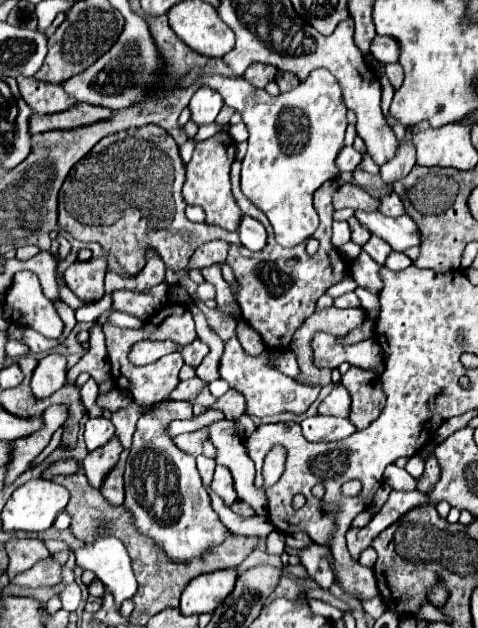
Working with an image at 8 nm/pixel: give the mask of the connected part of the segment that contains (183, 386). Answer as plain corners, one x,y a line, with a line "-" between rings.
195,376
191,379
180,382
176,389
174,389
173,392
164,400
186,401
190,398
195,398
200,394
203,386
204,382

